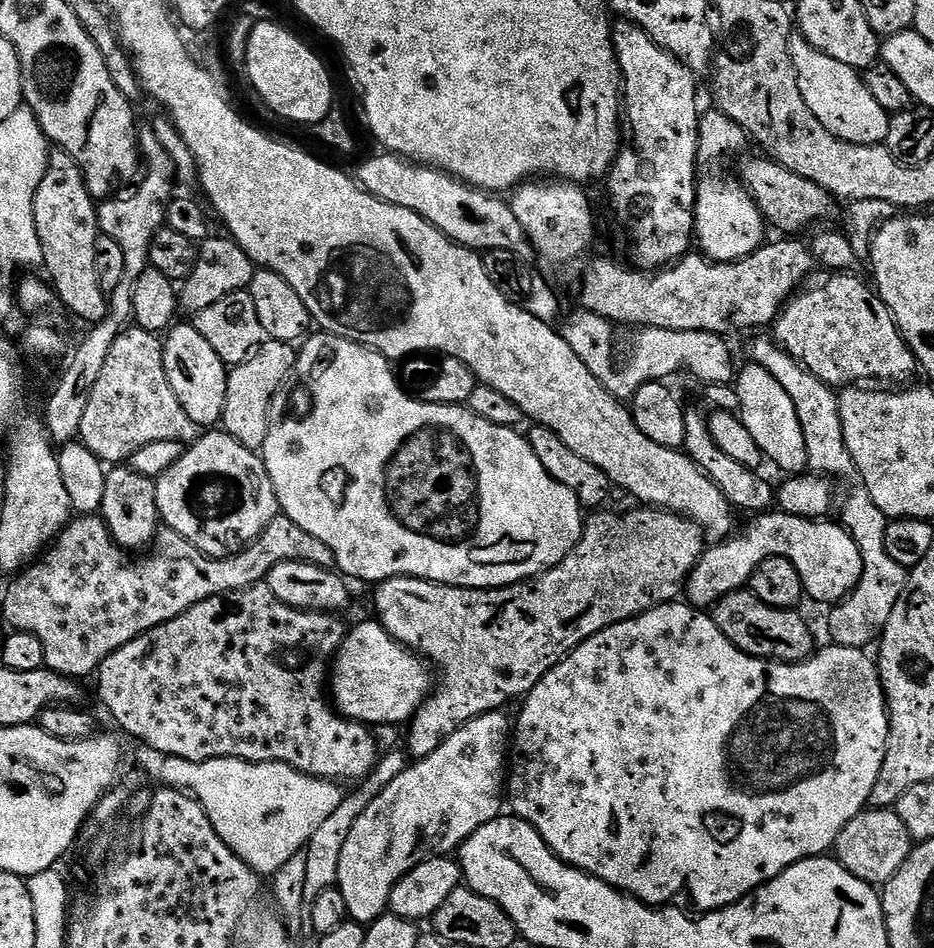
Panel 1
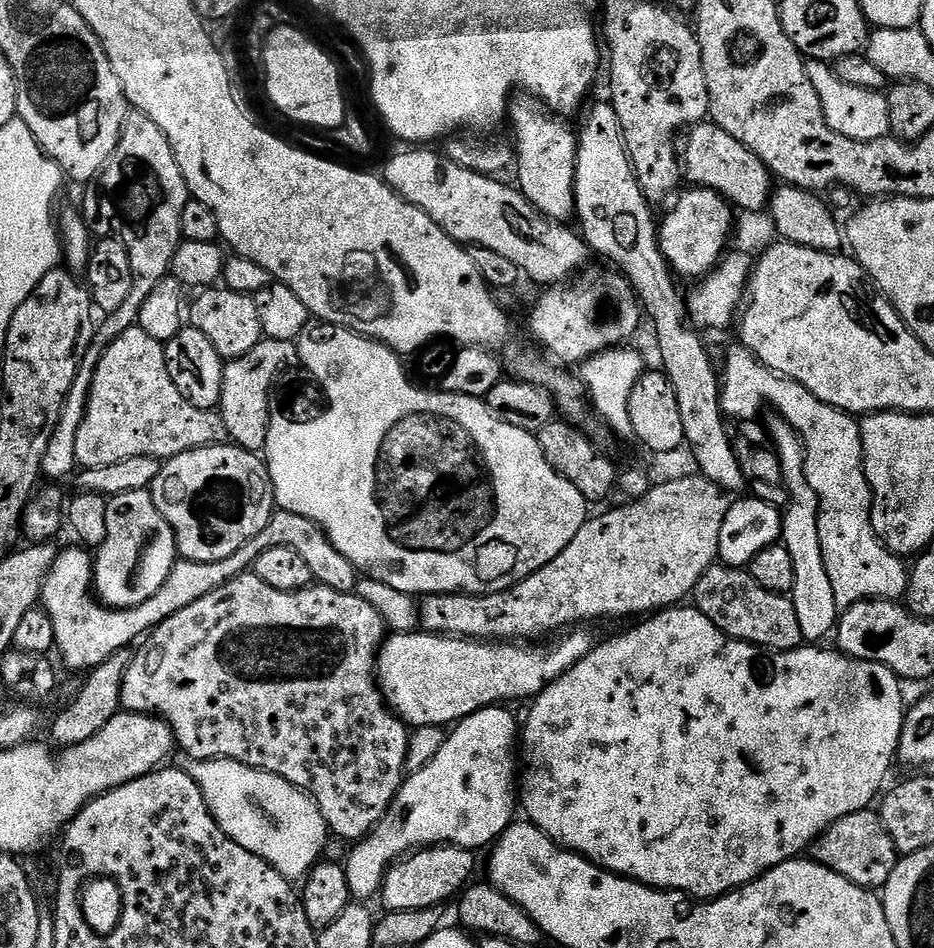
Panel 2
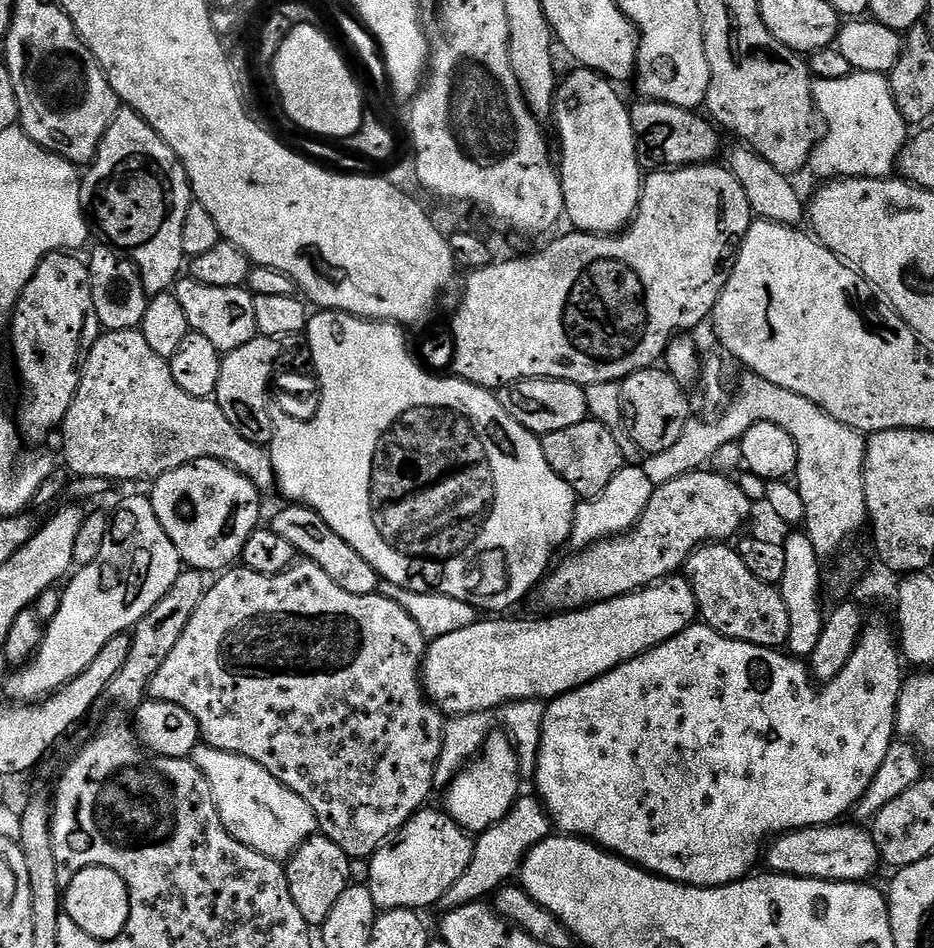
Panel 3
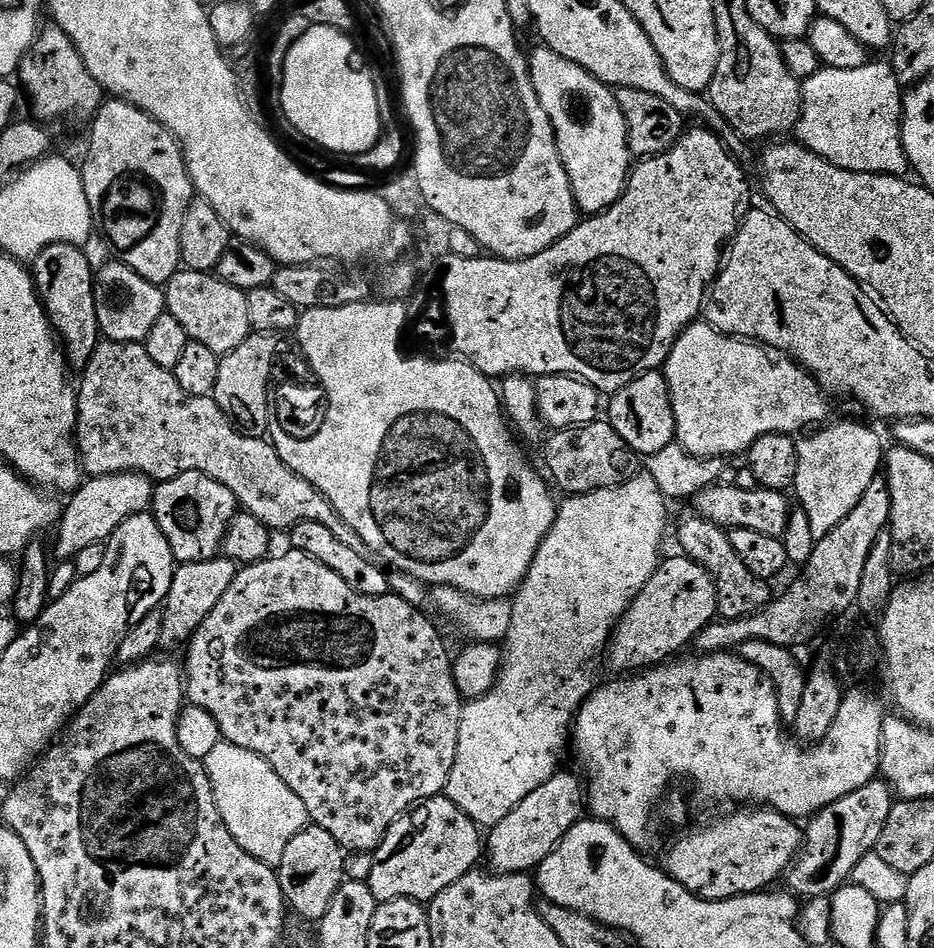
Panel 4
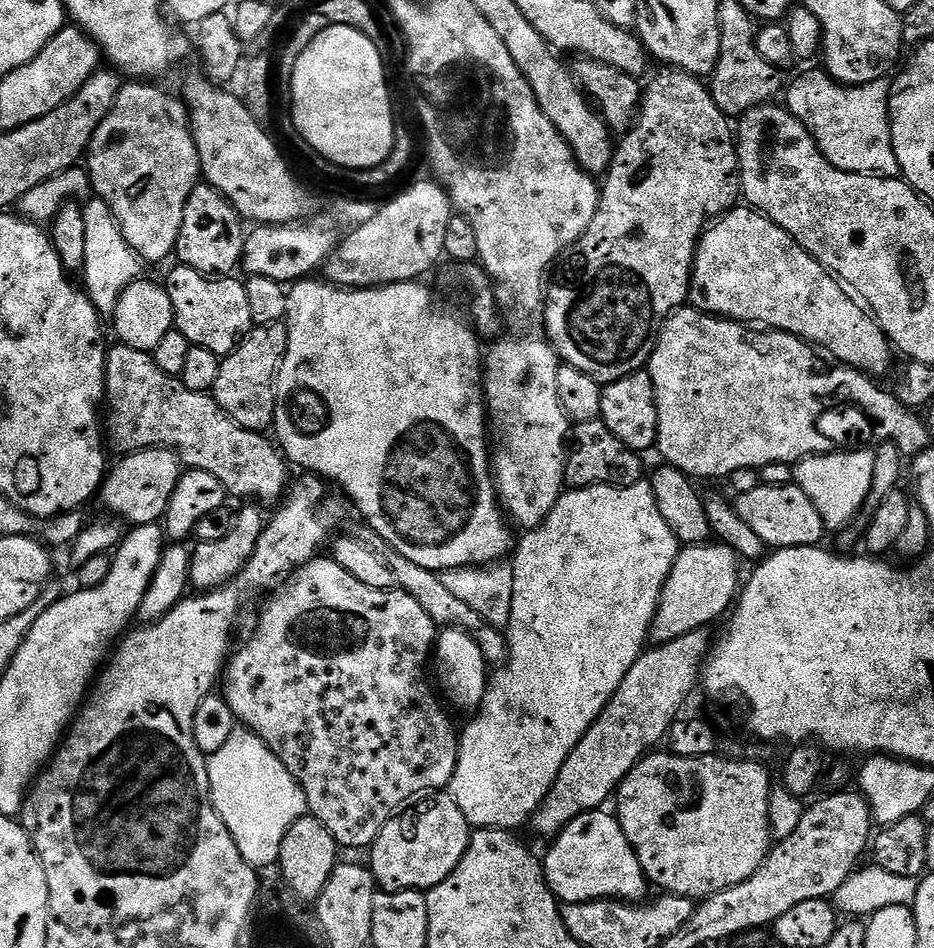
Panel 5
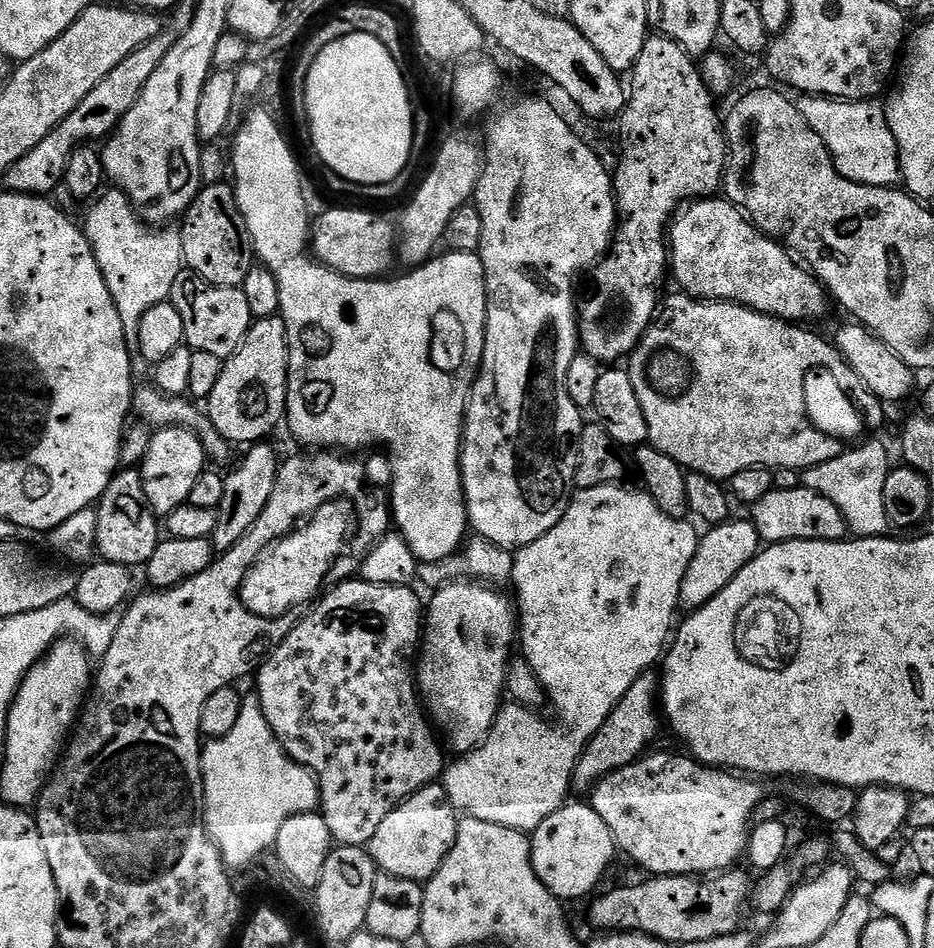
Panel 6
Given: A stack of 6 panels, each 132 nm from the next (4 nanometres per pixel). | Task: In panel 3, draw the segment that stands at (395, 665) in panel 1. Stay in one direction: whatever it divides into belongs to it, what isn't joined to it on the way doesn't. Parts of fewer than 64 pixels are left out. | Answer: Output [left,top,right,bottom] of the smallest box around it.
[422,574,698,717]

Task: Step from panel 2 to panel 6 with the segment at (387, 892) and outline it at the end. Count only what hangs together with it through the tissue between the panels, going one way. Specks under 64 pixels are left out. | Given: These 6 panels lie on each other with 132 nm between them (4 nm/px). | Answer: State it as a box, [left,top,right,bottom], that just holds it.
[370,783,458,882]

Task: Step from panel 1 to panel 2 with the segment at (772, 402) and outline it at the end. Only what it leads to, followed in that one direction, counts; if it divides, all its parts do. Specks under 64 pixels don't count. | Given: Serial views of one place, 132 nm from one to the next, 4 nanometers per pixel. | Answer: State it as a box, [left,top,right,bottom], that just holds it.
[766,414,842,642]

